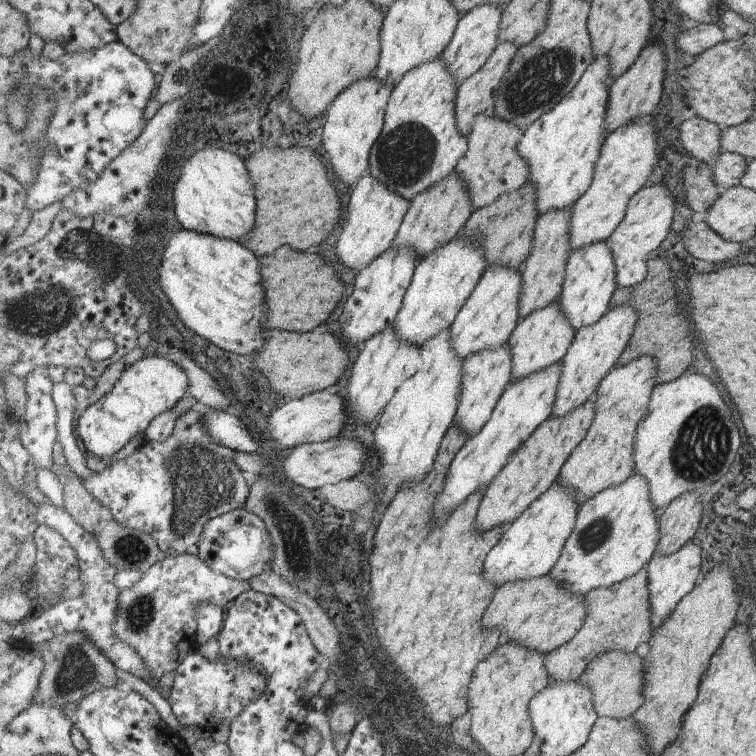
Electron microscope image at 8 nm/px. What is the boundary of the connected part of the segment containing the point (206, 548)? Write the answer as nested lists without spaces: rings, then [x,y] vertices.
[[[232,510],[211,519],[199,540],[198,555],[216,573],[247,582],[265,570],[269,572],[275,564],[275,548],[265,522],[257,514],[251,514],[247,510]]]

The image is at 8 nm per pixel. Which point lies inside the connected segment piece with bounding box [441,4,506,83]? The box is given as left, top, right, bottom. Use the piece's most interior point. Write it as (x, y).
(476, 39)

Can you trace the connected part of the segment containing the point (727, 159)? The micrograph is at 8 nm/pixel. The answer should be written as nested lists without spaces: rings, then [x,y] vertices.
[[[727,151],[711,163],[715,172],[715,182],[721,188],[721,193],[732,186],[741,185],[741,178],[745,178],[750,161],[741,154]]]

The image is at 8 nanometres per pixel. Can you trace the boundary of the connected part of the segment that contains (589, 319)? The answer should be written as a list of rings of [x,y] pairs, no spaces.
[[[603,240],[603,242],[591,244],[587,248],[579,248],[570,256],[566,283],[563,285],[562,295],[557,301],[563,304],[563,312],[567,312],[576,331],[601,320],[602,316],[608,312],[611,297],[619,288],[615,256],[607,241]]]

